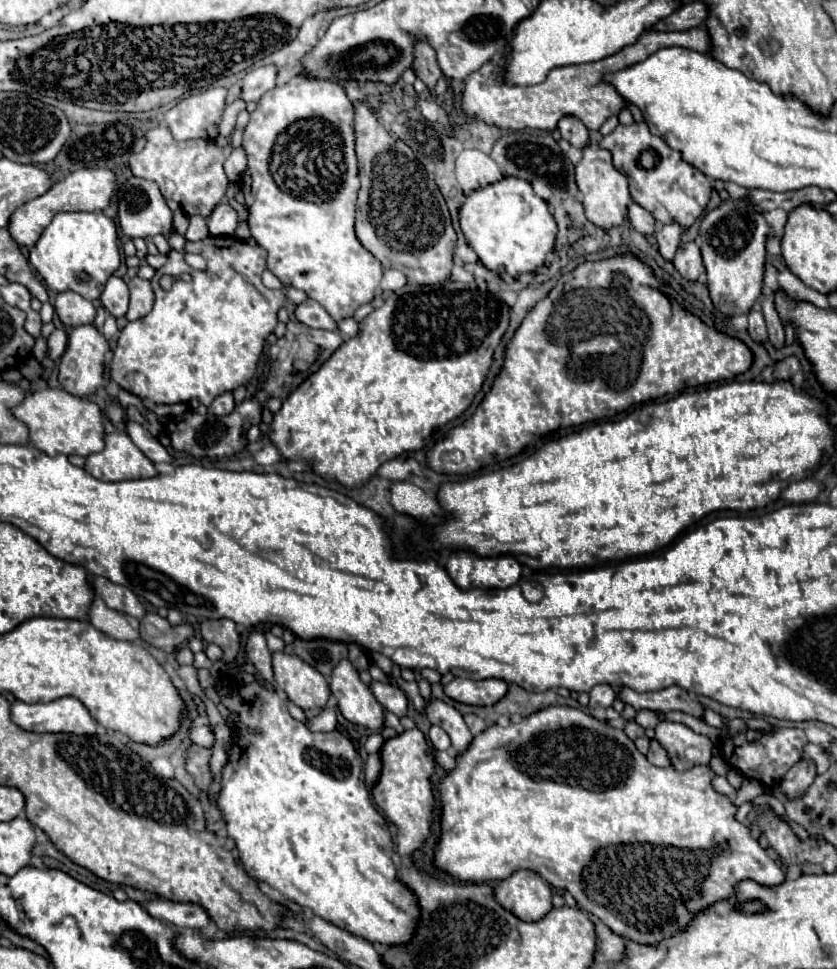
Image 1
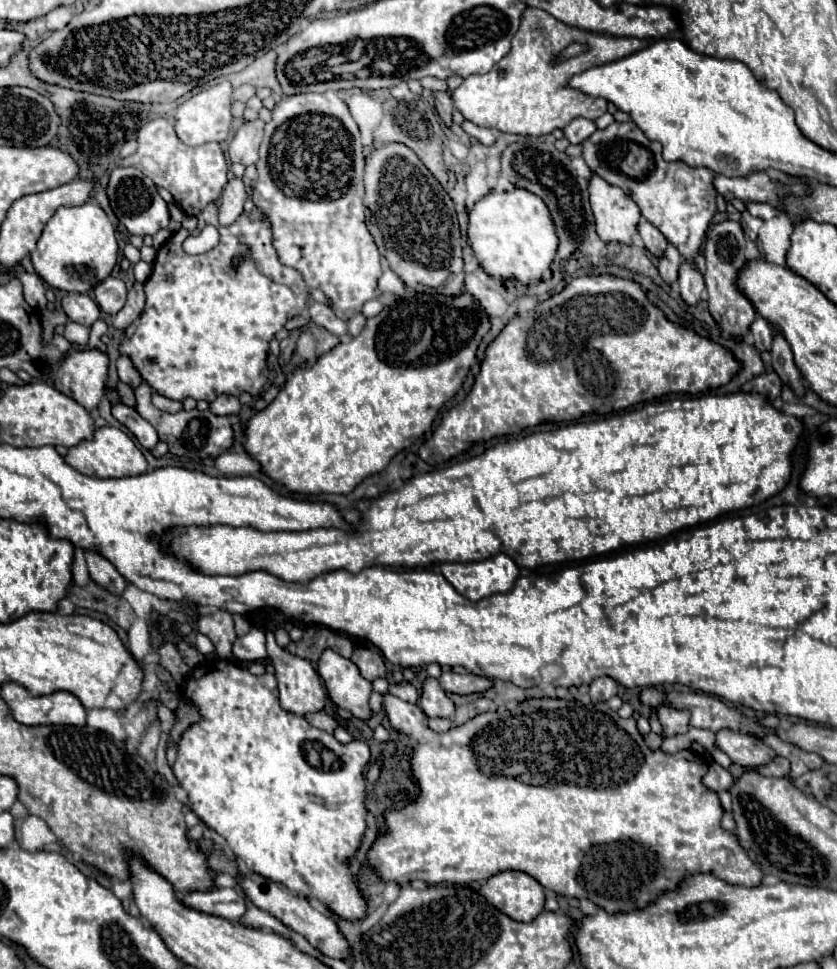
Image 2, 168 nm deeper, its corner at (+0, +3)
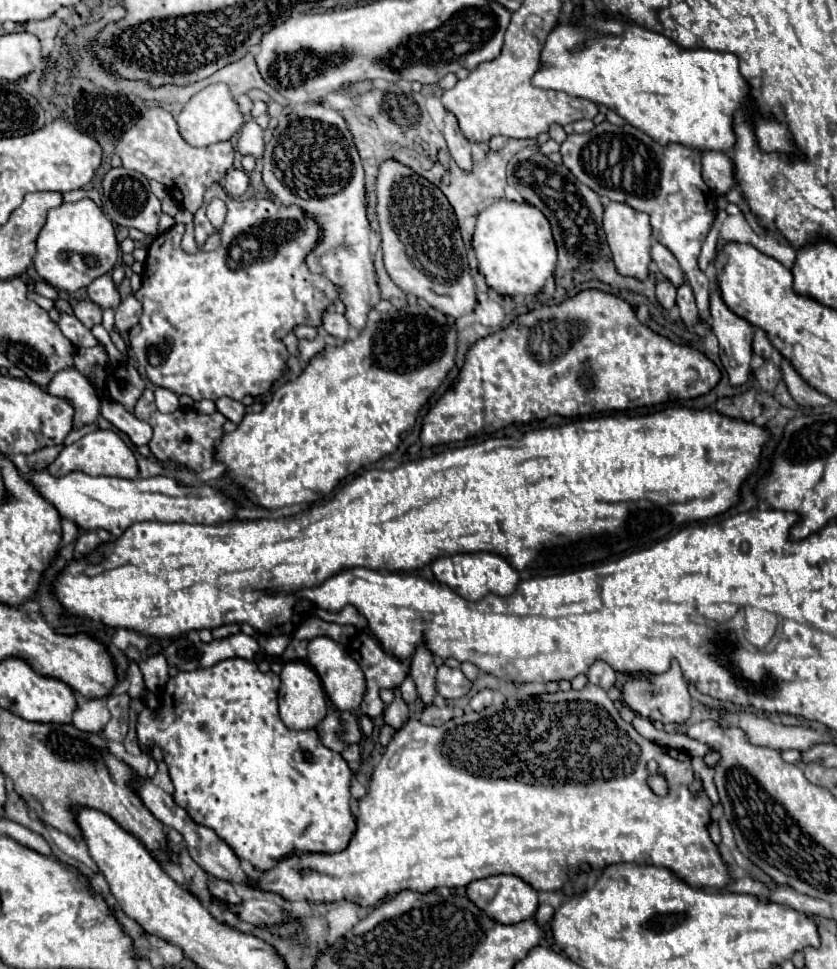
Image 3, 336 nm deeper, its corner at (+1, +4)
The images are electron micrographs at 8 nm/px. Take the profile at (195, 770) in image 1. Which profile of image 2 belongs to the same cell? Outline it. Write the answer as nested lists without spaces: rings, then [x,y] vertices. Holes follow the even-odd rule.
[[[207,660],[203,662],[201,666],[193,668],[187,684],[185,684],[185,696],[193,702],[193,706],[199,710],[203,722],[195,722],[191,724],[185,734],[181,736],[179,744],[177,744],[177,762],[173,764],[173,774],[179,782],[179,786],[187,792],[189,796],[189,802],[191,802],[191,810],[211,828],[215,830],[217,834],[221,834],[231,852],[243,860],[247,864],[247,868],[255,874],[261,874],[273,882],[283,882],[283,886],[287,886],[289,890],[297,892],[297,894],[303,894],[303,896],[315,896],[317,900],[325,902],[327,908],[331,912],[335,912],[337,916],[341,918],[347,918],[347,920],[359,920],[365,916],[365,910],[367,910],[367,904],[363,900],[363,896],[359,894],[355,882],[351,880],[351,870],[349,870],[349,860],[355,856],[359,844],[361,844],[361,838],[365,834],[365,828],[367,828],[367,822],[365,822],[365,816],[367,816],[367,810],[365,810],[365,768],[367,768],[367,762],[369,762],[369,746],[365,742],[351,742],[351,744],[341,744],[337,742],[331,734],[311,726],[305,718],[301,716],[295,716],[295,714],[289,714],[285,712],[281,706],[279,706],[279,698],[277,698],[277,680],[273,674],[263,674],[263,676],[253,676],[251,672],[247,672],[245,668],[233,664],[233,662],[227,662],[227,660]]]

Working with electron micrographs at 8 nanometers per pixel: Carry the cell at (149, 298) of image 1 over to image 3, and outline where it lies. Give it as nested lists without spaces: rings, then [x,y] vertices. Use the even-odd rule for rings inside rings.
[[[128,295],[116,309],[116,329],[120,333],[130,331],[140,321],[140,315],[142,315],[142,303],[134,295]]]

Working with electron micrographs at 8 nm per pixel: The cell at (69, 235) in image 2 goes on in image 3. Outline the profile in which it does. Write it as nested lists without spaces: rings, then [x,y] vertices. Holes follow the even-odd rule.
[[[92,199],[62,203],[60,207],[48,211],[48,219],[38,235],[34,255],[36,273],[48,285],[68,293],[78,291],[82,287],[88,287],[100,275],[112,271],[116,259],[118,259],[118,241],[114,237],[114,227]]]

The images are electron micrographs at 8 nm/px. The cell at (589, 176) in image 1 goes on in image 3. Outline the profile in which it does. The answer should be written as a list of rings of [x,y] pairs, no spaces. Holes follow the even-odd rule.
[[[606,201],[604,203],[604,217],[602,217],[602,227],[606,231],[606,241],[608,247],[614,255],[614,263],[620,275],[632,275],[638,279],[644,279],[648,275],[648,267],[650,267],[650,245],[652,245],[652,229],[650,229],[650,221],[648,215],[644,211],[632,209],[626,203],[618,203],[618,201]]]

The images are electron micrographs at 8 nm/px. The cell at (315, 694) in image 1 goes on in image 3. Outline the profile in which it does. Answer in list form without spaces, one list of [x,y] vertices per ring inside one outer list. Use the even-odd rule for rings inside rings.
[[[288,661],[280,673],[280,717],[290,729],[310,729],[326,715],[326,695],[314,669],[302,661]]]

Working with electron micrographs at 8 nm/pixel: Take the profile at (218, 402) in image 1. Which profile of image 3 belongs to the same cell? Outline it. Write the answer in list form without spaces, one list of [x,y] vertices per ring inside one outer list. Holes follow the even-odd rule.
[[[220,397],[220,399],[216,401],[216,409],[218,409],[226,419],[230,419],[230,421],[234,421],[234,423],[240,423],[242,417],[244,417],[244,411],[246,411],[246,407],[244,407],[240,401],[234,401],[234,399],[230,399],[230,397]]]

